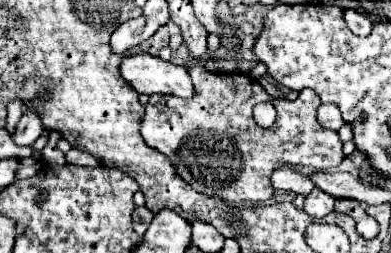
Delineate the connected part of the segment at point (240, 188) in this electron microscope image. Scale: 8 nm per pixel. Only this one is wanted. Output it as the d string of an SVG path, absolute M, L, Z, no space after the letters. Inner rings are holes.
M191 64L187 66L187 72L191 74L195 94L191 98L177 98L168 94L150 96L149 104L145 106L145 118L141 122L141 136L147 146L163 152L173 162L173 166L177 166L177 170L183 170L179 174L183 174L183 180L191 184L197 192L219 196L231 204L259 204L267 202L273 196L271 174L279 166L307 166L319 172L325 168L333 168L343 160L343 142L339 140L339 134L317 124L315 112L321 102L317 100L317 94L313 90L301 90L297 100L289 102L271 98L255 78L241 72L223 72L213 76L213 72L205 70L203 64ZM267 100L273 102L277 110L277 120L271 128L259 128L253 120L253 106Z

